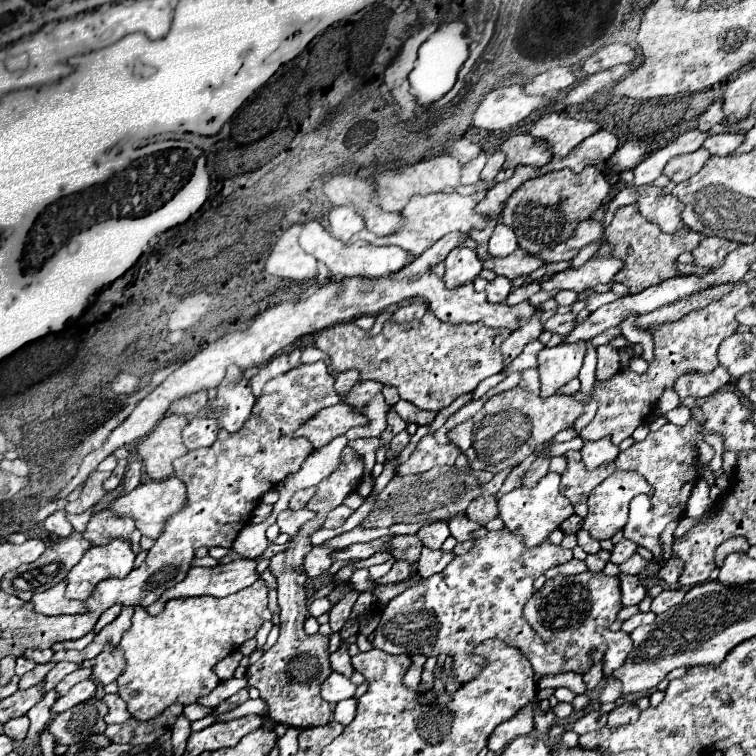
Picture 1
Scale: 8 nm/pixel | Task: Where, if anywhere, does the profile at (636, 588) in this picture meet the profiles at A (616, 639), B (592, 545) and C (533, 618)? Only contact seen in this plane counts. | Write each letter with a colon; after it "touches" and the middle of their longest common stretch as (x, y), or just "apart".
A: apart
B: apart
C: touches (620, 591)

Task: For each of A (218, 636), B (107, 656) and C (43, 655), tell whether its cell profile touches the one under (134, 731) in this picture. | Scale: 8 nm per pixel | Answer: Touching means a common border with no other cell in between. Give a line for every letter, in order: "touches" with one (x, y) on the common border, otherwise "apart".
A: touches (158, 714)
B: apart
C: apart

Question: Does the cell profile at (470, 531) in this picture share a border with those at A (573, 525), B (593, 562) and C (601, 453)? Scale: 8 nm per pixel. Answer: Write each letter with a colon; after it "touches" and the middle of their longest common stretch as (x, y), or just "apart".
A: apart
B: apart
C: apart

